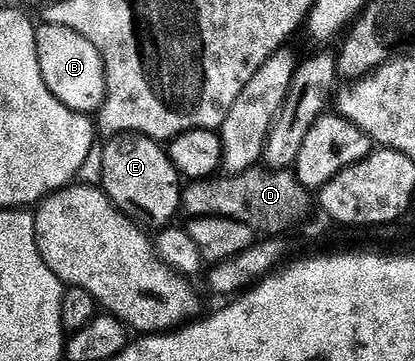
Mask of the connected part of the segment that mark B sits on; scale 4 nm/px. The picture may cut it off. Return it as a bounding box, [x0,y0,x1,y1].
[36,24,106,115]

